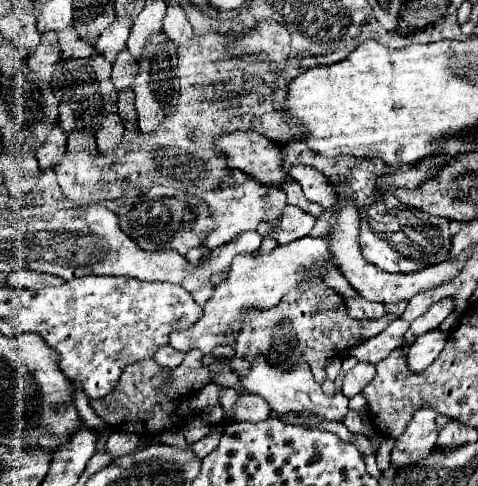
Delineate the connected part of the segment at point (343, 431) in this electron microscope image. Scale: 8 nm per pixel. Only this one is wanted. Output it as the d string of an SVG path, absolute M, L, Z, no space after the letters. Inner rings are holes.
M327 420L318 421L317 428L325 431L330 431L336 433L340 439L347 443L354 442L353 434L347 429L347 427L342 422L334 422Z

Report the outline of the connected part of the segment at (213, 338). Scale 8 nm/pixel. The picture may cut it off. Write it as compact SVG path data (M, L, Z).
M302 237L288 245L276 247L268 255L252 255L252 257L236 257L228 277L214 287L214 295L202 305L202 317L186 329L176 329L170 335L170 347L176 351L188 353L192 349L200 349L202 353L212 353L216 345L230 345L240 331L240 317L246 309L258 307L268 309L276 305L292 287L302 283L302 279L318 269L320 261L328 261L326 239Z

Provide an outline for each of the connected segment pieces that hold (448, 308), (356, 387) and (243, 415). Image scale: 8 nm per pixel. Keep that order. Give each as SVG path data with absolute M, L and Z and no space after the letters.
M450 297L434 303L424 315L420 315L416 321L410 323L410 329L408 329L408 333L404 335L404 337L406 337L406 343L410 345L420 333L426 333L426 331L430 331L430 329L436 329L436 327L454 311L454 307L456 307L456 305L454 305L454 299L450 299Z
M358 363L354 369L350 369L344 377L344 387L342 387L342 393L346 397L354 397L358 395L366 385L368 381L374 377L376 373L376 367L372 363Z
M250 393L238 395L232 407L232 421L264 421L270 417L270 407L262 397L254 397Z

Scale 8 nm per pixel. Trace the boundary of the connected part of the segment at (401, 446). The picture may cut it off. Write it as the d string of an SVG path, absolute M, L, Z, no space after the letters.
M420 407L408 427L404 429L404 433L396 439L396 445L392 449L392 465L394 467L402 467L402 465L412 465L420 459L424 459L430 449L436 447L436 437L438 437L438 429L436 429L436 411L428 409L428 407Z

